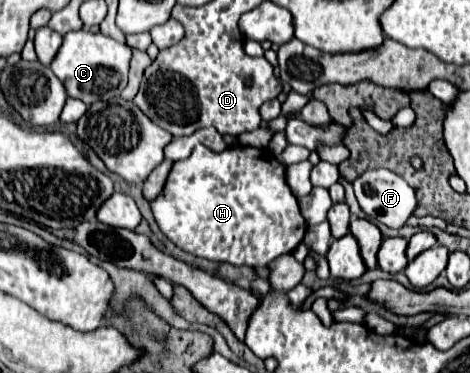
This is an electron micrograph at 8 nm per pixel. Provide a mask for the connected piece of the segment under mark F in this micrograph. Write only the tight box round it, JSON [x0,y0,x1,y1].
[353,169,417,229]

